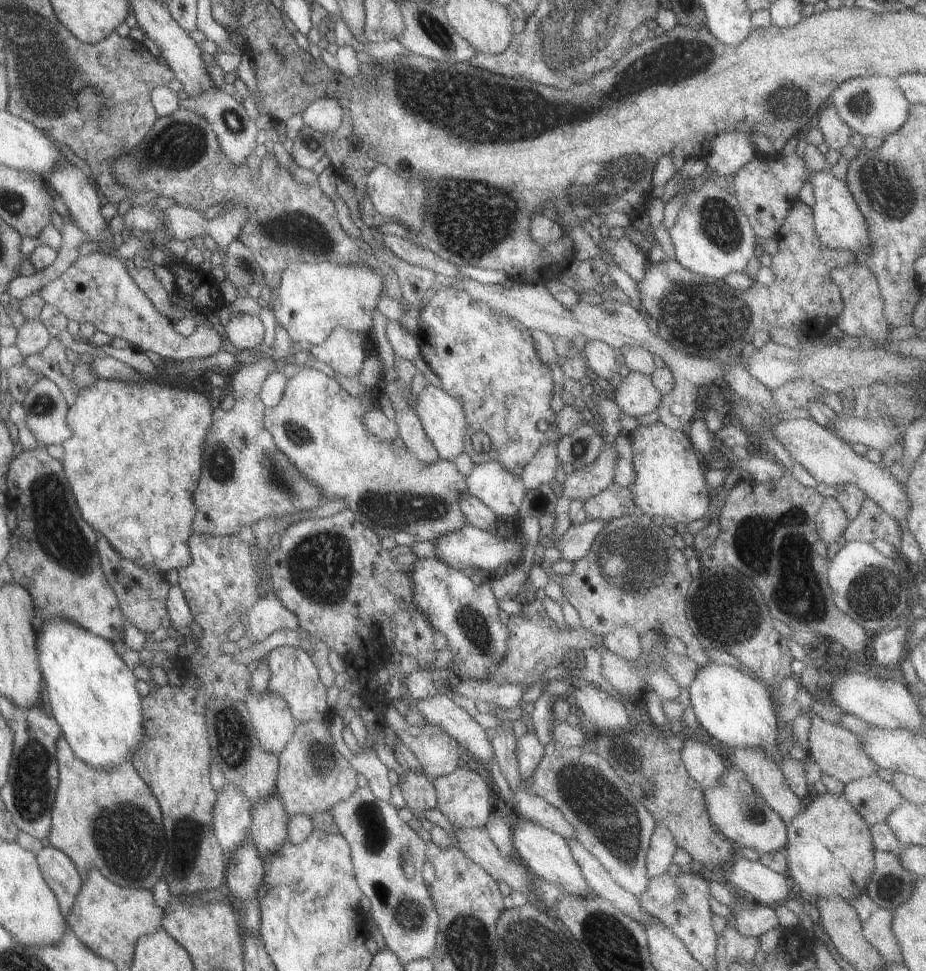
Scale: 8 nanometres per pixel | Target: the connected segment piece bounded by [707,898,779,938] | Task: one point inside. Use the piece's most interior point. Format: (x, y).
(754, 921)

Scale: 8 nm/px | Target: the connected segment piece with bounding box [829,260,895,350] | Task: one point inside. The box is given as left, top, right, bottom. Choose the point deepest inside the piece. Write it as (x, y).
(861, 314)

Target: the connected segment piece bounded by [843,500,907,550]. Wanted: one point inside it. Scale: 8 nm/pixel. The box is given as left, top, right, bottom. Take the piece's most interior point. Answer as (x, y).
(870, 523)

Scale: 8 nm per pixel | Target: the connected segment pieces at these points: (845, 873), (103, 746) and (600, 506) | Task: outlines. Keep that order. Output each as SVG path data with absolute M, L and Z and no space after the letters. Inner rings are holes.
M815 796L787 824L785 864L787 878L801 894L819 898L841 898L851 904L865 894L873 874L873 846L869 826L841 796Z
M51 614L33 632L33 654L49 712L71 754L99 768L129 758L141 740L141 698L135 690L133 668L115 654L113 644L75 620Z
M611 484L605 490L601 490L599 494L587 498L583 502L583 512L585 512L587 520L601 520L607 524L609 520L635 514L637 508L631 502L627 488Z

